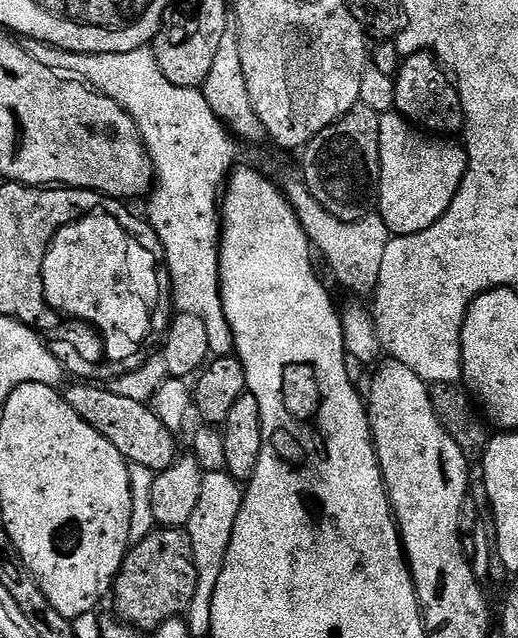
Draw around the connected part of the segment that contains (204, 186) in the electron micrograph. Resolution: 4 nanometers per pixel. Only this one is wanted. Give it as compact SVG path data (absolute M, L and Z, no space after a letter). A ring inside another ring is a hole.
M24 39L22 46L34 61L46 65L68 77L75 77L81 83L87 83L100 95L110 97L138 125L142 141L148 150L154 172L154 186L147 196L148 212L146 218L154 229L155 242L165 251L165 268L168 273L168 285L173 308L182 314L198 317L206 329L209 349L213 356L228 357L236 350L234 335L226 321L222 309L220 292L220 229L222 226L222 192L226 180L233 170L236 159L237 140L231 131L215 115L207 104L203 90L195 87L170 85L158 69L156 54L151 46L134 49L130 53L98 53L97 55L79 55L61 47L51 47L49 43Z

